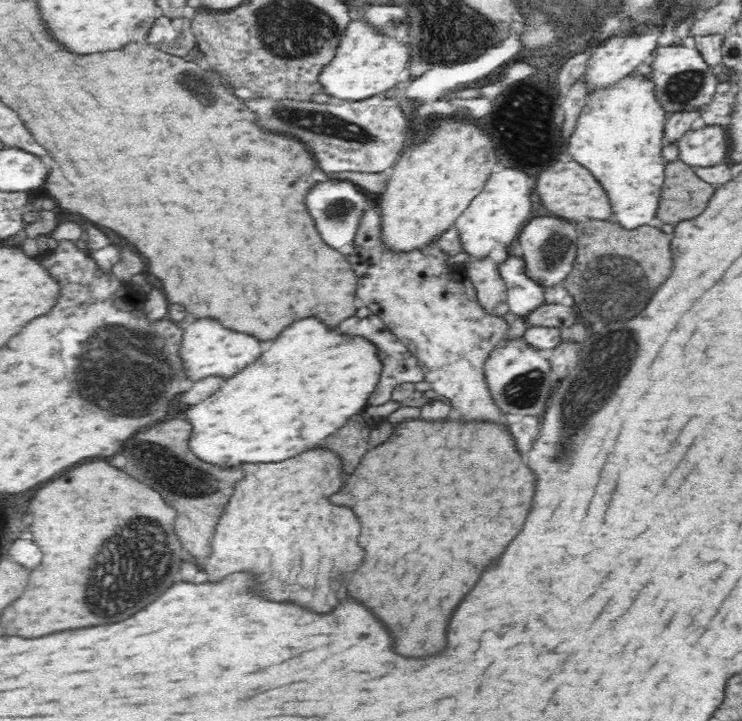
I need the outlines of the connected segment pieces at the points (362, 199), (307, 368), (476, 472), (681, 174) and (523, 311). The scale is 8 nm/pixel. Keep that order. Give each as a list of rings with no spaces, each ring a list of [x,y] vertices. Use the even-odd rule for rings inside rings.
[[[326,180],[308,190],[306,196],[306,206],[312,218],[316,220],[318,232],[324,236],[326,244],[332,248],[344,248],[353,239],[355,228],[357,227],[358,217],[364,207],[370,204],[370,199],[364,194],[364,190],[356,184],[340,182],[340,180]]]
[[[318,316],[296,320],[270,342],[268,350],[262,352],[256,362],[225,380],[214,396],[187,407],[186,420],[193,428],[188,445],[198,458],[222,466],[277,463],[294,458],[342,428],[352,414],[358,414],[376,390],[380,374],[382,359],[374,341],[362,336],[338,334],[338,330],[326,326]],[[322,410],[334,412],[330,412],[328,418],[322,418]]]
[[[410,418],[394,424],[390,436],[368,450],[340,490],[330,496],[332,504],[350,506],[362,522],[358,546],[364,548],[364,560],[352,572],[350,582],[346,578],[346,588],[356,600],[362,598],[384,624],[390,624],[390,628],[398,632],[394,636],[406,636],[398,638],[398,648],[402,648],[402,652],[410,656],[434,652],[434,648],[442,644],[444,622],[450,620],[454,608],[476,584],[482,566],[483,570],[490,566],[518,534],[530,508],[534,488],[536,474],[526,468],[522,454],[514,446],[512,434],[498,421],[446,418],[432,422]],[[444,504],[458,506],[444,516]]]
[[[682,159],[666,162],[664,184],[659,190],[657,217],[672,224],[698,216],[716,186],[701,180]]]
[[[508,255],[502,264],[498,264],[497,269],[507,286],[506,302],[509,312],[525,317],[545,304],[545,286],[526,274],[522,256]]]

